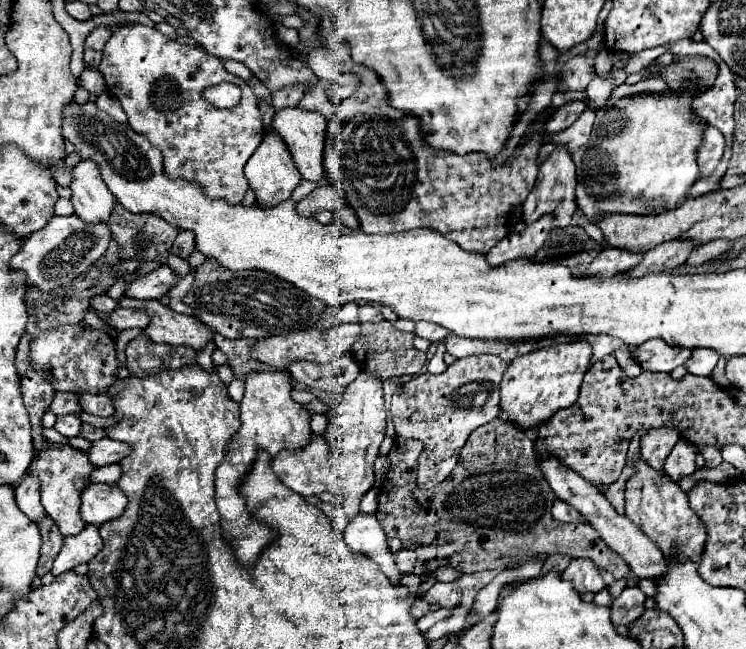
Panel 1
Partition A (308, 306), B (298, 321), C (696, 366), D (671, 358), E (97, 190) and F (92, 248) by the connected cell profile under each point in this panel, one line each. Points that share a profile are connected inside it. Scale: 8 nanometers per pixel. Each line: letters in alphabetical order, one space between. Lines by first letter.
A B
C
D
E
F

